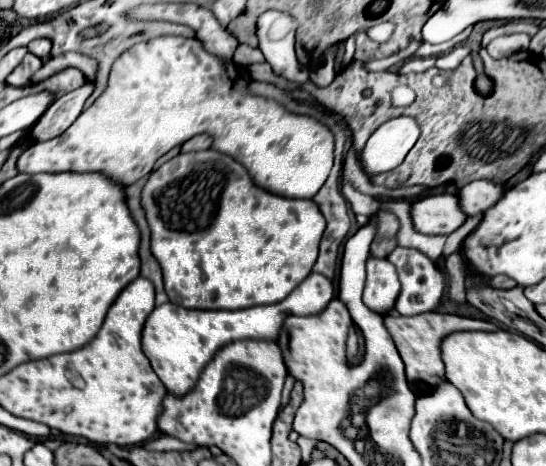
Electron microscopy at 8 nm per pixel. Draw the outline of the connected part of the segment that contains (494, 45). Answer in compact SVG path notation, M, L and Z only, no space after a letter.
M509 35L509 37L501 37L501 39L491 41L491 43L487 45L487 49L489 49L489 53L491 53L493 57L507 57L507 55L519 51L519 49L515 49L513 43L515 43L515 37Z

